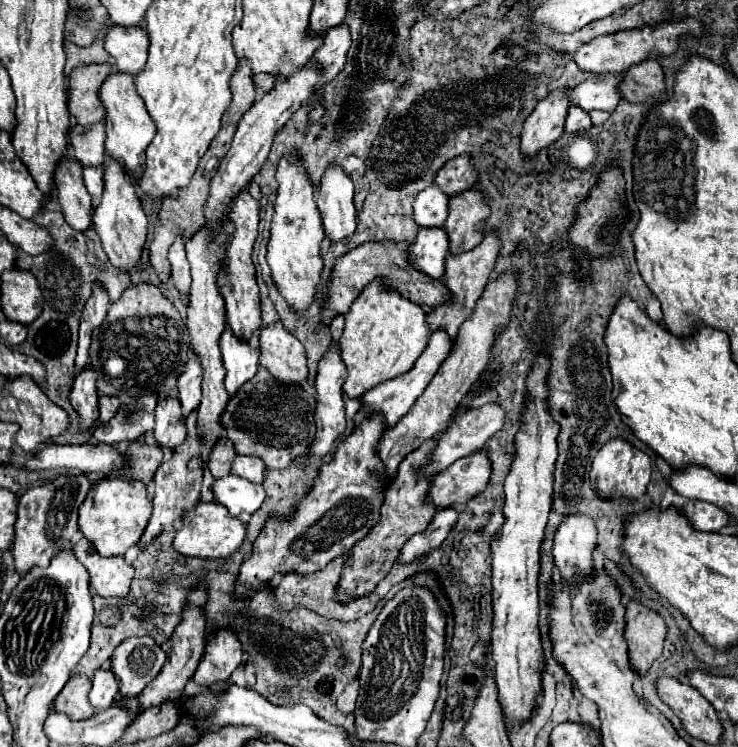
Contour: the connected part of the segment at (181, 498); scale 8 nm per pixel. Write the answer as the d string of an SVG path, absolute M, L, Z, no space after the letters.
M193 410L187 418L187 438L183 444L179 444L173 450L171 460L163 462L159 470L155 472L155 496L153 496L153 514L149 518L149 524L141 536L141 548L151 544L151 540L163 530L163 526L169 526L177 520L183 520L183 512L187 508L193 508L199 502L199 492L201 492L201 470L203 470L203 444L197 432L197 412Z

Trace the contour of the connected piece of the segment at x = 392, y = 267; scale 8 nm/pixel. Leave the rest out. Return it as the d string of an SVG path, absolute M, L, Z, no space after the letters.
M361 244L353 252L347 252L345 256L339 256L339 260L335 260L335 266L331 270L331 282L327 288L327 298L323 302L323 324L329 326L335 316L347 314L353 300L377 276L383 278L383 284L387 288L395 288L403 298L411 300L413 304L425 304L433 308L435 304L443 304L447 300L447 290L439 280L431 280L429 276L421 276L421 272L411 270L411 264L407 264L407 250L399 250L397 244Z

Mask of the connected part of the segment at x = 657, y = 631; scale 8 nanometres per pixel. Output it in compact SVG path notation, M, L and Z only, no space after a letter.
M635 600L627 604L625 616L627 616L625 638L629 644L631 668L639 674L645 674L649 666L655 662L655 658L661 656L667 624L663 616L645 608Z

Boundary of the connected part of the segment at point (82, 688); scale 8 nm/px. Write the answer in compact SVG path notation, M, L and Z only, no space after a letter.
M77 672L71 674L71 680L63 686L59 696L53 700L53 710L67 714L71 720L85 720L95 714L95 710L87 704L87 692L91 690L91 680Z

